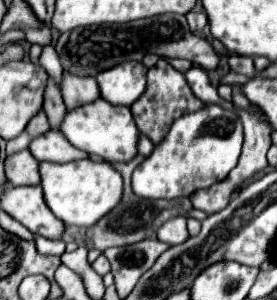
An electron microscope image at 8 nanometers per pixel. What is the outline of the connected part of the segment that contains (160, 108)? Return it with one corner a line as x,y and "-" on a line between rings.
158,60
158,64
154,68
148,70
148,88
146,92
140,96
140,100
136,100
130,110
134,114
134,120
136,120
136,126
138,130
150,138
154,144
160,144
164,142
164,136
168,134
168,128
172,126
174,120
178,120
180,116
184,114
190,114
190,112
196,112
204,108
204,102
198,100
192,92
190,92
190,86
186,82
186,76
182,72
178,72
176,68
172,68
166,60

